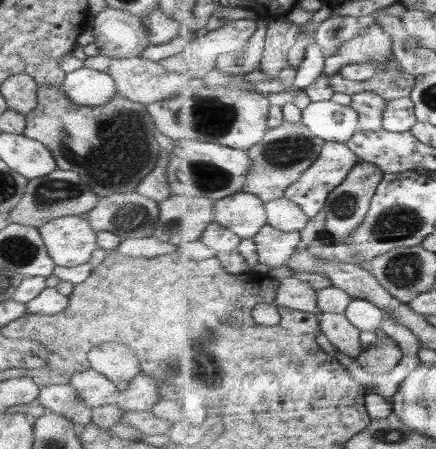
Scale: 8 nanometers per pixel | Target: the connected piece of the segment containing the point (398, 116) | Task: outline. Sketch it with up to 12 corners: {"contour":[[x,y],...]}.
{"contour":[[409,97],[387,100],[383,127],[410,131],[417,123]]}

